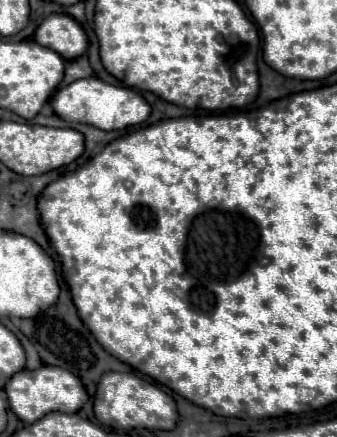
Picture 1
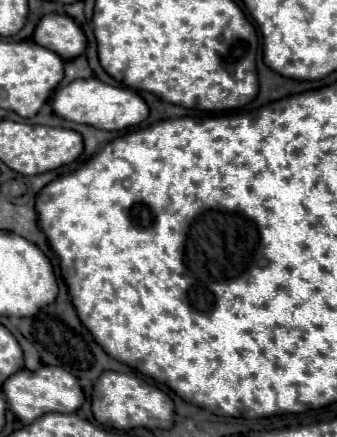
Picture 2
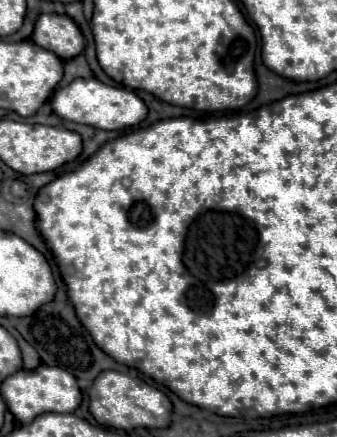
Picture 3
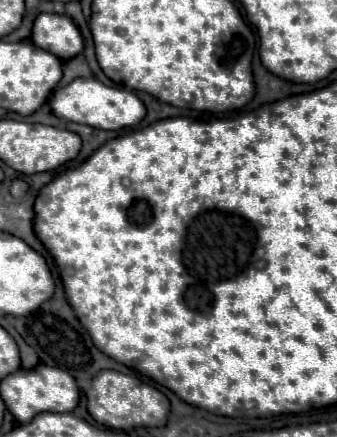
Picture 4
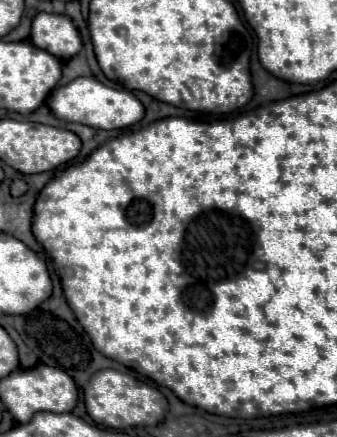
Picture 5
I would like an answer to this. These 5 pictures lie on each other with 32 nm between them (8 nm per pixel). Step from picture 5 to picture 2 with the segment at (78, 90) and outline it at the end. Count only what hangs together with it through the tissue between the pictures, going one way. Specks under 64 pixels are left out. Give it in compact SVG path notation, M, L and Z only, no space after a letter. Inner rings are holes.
M84 78L84 80L74 80L72 84L58 88L50 100L54 112L72 122L80 124L90 124L100 130L124 130L128 126L142 124L148 118L148 104L142 100L142 96L130 88L116 88L110 84L104 84L98 78Z

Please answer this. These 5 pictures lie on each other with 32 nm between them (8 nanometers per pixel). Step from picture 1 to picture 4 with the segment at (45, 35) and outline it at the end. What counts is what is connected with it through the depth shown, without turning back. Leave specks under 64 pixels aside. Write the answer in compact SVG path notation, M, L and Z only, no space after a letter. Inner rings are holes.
M40 14L34 20L32 42L56 54L60 60L70 60L84 48L80 30L72 22L72 18L64 14Z

